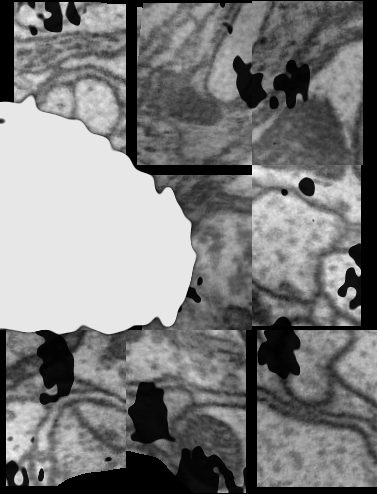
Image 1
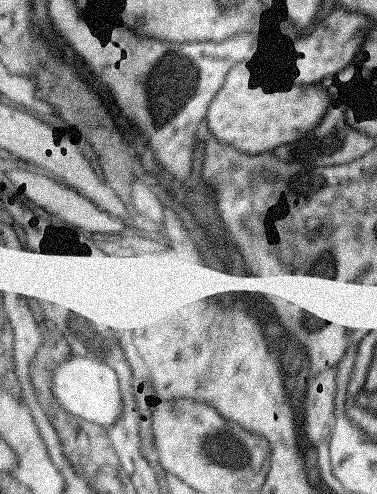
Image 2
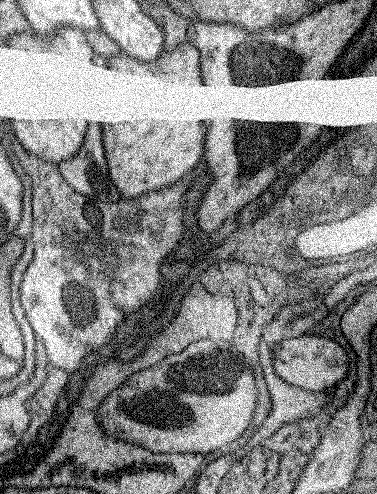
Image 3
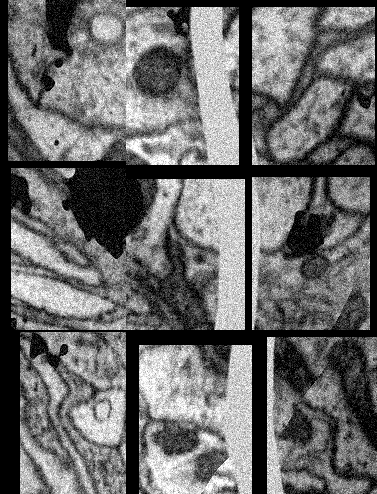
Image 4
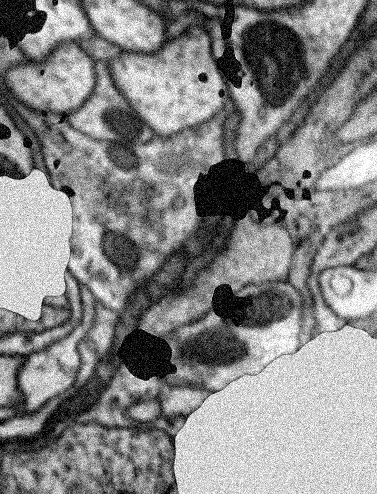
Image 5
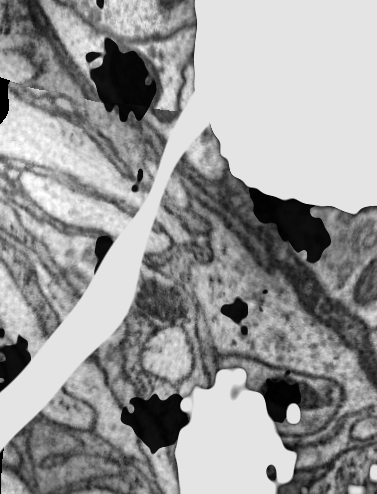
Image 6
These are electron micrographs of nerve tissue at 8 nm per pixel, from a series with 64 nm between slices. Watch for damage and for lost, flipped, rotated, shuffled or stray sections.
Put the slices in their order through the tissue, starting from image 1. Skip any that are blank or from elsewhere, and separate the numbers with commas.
1, 3, 5, 4, 2, 6

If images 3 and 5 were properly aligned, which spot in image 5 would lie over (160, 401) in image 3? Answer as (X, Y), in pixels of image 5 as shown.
(223, 341)

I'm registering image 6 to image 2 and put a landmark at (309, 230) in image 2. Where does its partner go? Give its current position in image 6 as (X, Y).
(362, 247)

